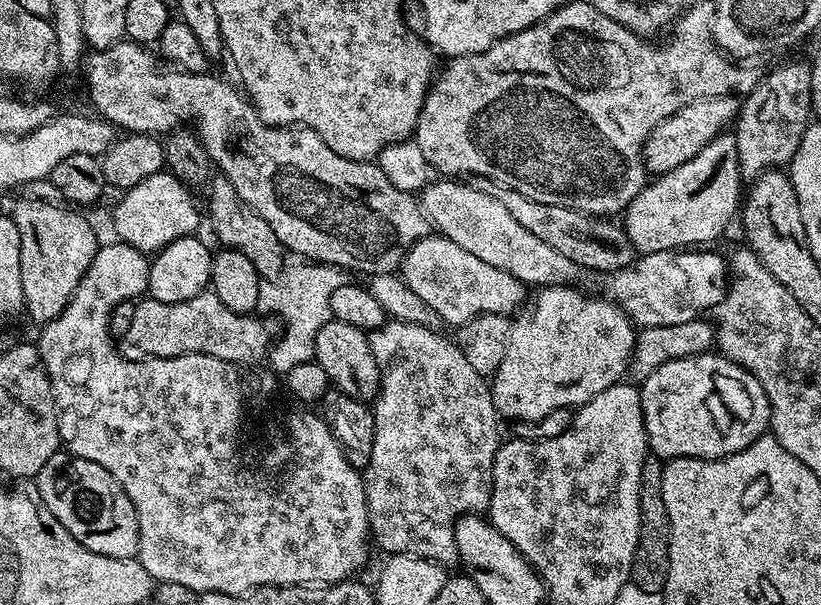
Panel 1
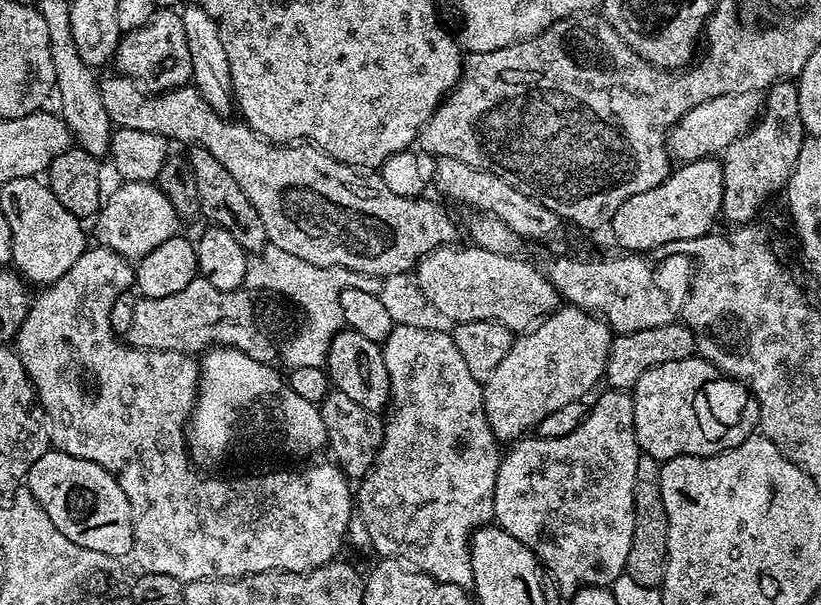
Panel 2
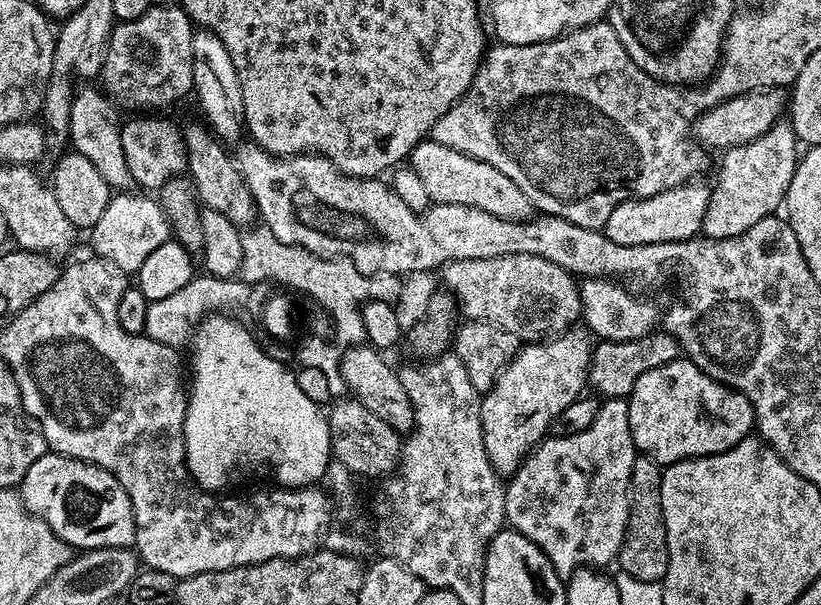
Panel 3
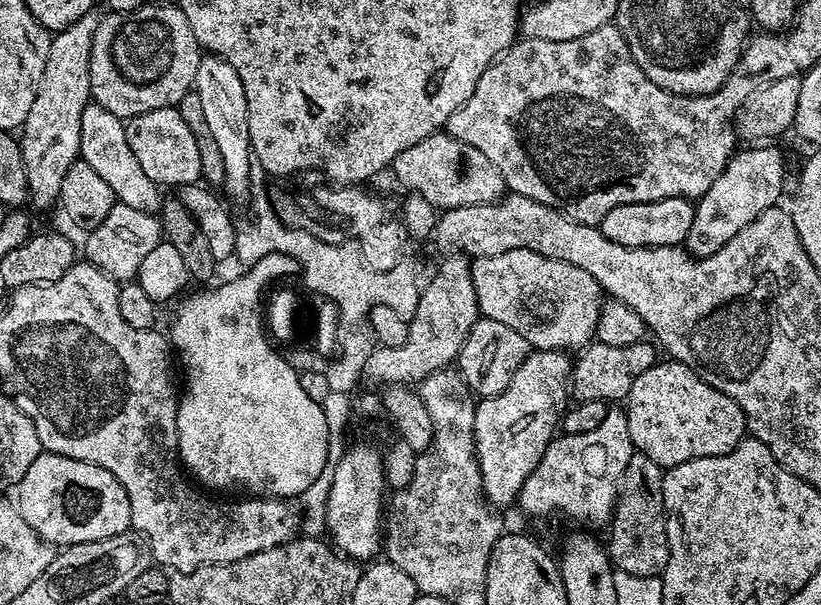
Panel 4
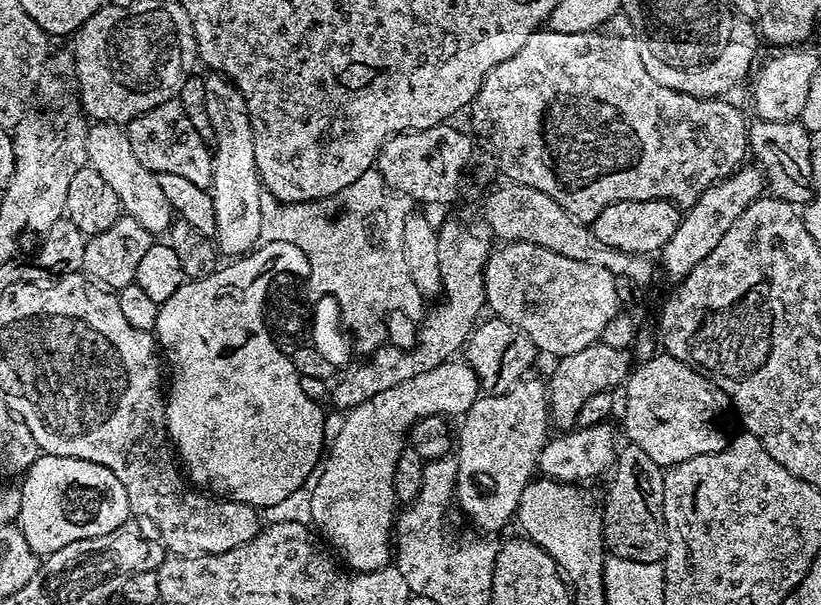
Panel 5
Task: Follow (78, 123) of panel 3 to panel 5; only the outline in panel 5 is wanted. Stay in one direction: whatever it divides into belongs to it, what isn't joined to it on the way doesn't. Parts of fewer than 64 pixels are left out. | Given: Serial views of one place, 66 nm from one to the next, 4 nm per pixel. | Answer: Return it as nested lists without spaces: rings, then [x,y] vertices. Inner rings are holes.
[[[93,123],[86,134],[86,154],[87,167],[98,170],[103,180],[114,189],[114,194],[118,194],[123,215],[134,218],[134,222],[141,223],[154,234],[167,233],[174,219],[170,201],[162,186],[158,186],[156,173],[142,166],[134,150],[130,150],[130,138],[121,125]]]

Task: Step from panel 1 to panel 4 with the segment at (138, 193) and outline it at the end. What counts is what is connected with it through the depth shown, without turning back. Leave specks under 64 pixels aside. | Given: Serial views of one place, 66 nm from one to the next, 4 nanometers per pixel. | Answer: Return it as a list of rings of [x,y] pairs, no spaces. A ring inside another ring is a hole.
[[[116,203],[106,214],[106,218],[97,228],[87,233],[82,244],[82,256],[87,263],[93,264],[117,282],[135,281],[138,266],[146,259],[146,254],[162,242],[162,229],[159,219],[151,212],[134,210],[131,206]]]

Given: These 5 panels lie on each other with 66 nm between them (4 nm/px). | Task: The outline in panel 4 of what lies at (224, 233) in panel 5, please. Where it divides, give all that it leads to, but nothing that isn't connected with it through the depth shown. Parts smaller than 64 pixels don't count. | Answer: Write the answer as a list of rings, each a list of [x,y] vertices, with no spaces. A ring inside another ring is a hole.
[[[204,54],[201,55],[197,68],[194,91],[202,102],[210,134],[216,139],[222,154],[222,163],[226,166],[223,195],[229,201],[247,201],[251,190],[254,157],[250,142],[250,110],[246,110],[246,90],[242,90],[242,78],[238,78],[238,73],[234,71],[234,66],[230,66],[230,62],[211,54]]]

